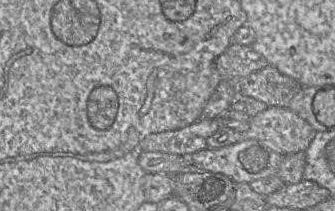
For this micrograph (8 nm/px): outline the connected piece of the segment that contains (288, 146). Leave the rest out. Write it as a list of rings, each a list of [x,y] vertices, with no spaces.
[[[270,106],[251,117],[250,128],[242,140],[256,139],[283,155],[305,151],[317,131],[287,107]]]

